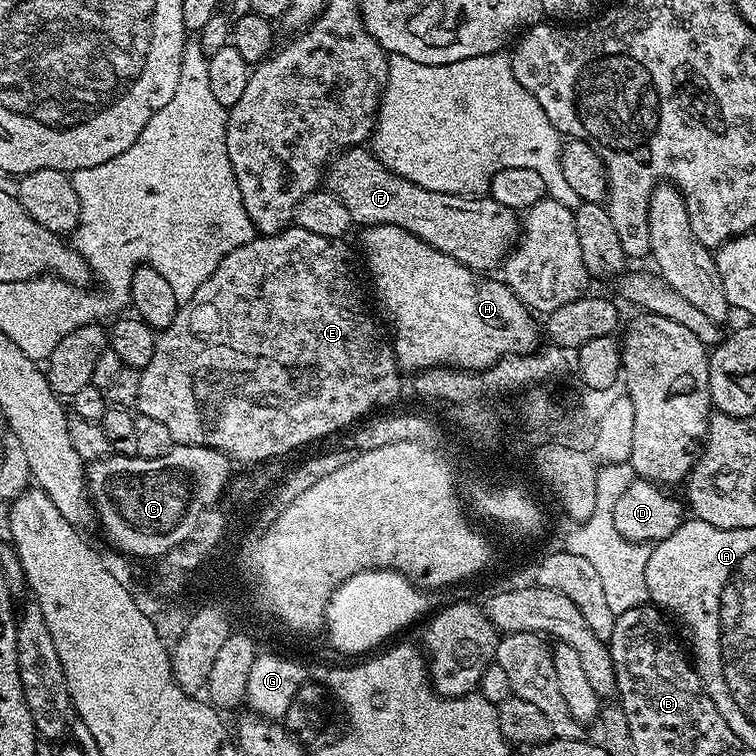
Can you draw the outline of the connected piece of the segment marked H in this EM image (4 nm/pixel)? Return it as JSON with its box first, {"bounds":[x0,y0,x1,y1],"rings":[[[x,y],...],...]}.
{"bounds":[360,224,537,374],"rings":[[[369,224],[361,232],[364,233],[360,236],[360,244],[368,259],[376,300],[384,307],[385,318],[392,323],[390,343],[401,373],[415,374],[427,368],[454,368],[480,374],[483,368],[495,369],[509,358],[524,358],[531,353],[528,351],[536,344],[537,317],[509,290],[503,279],[488,280],[492,278],[472,272],[450,254],[434,250],[434,246],[398,226]]]}

